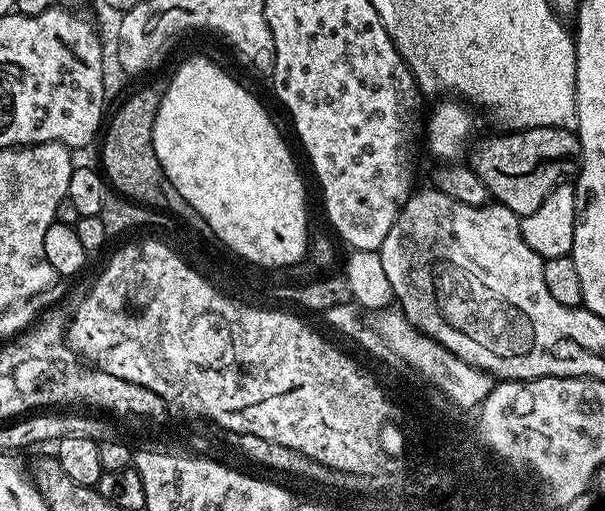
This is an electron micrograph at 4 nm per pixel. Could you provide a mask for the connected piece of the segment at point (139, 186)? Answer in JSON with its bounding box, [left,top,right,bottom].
[101,74,169,207]

